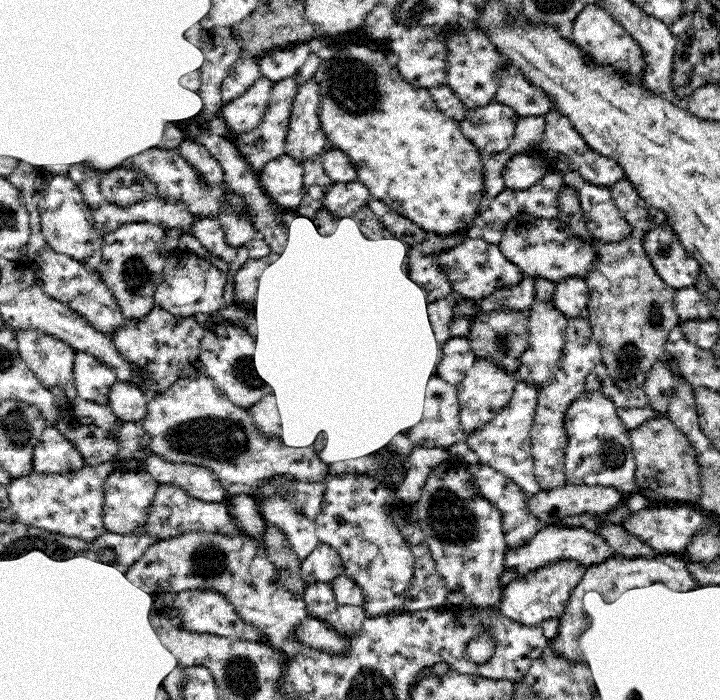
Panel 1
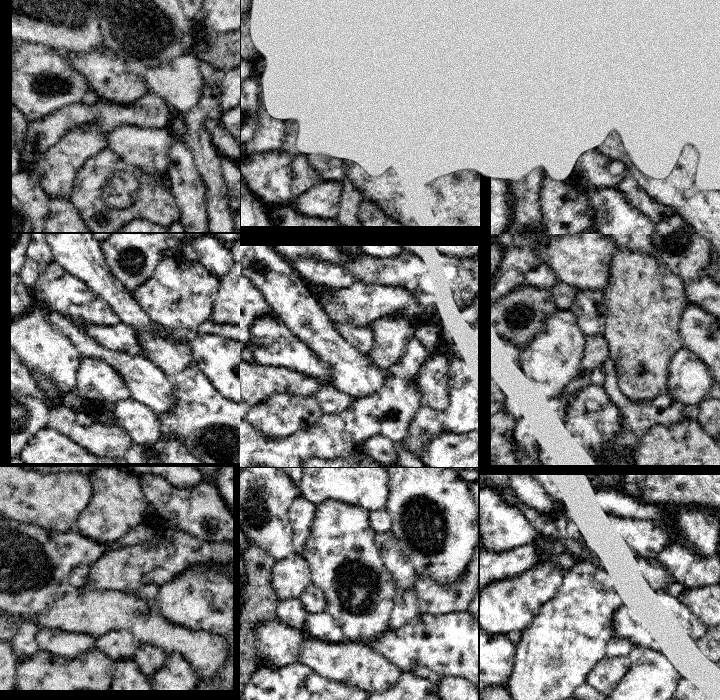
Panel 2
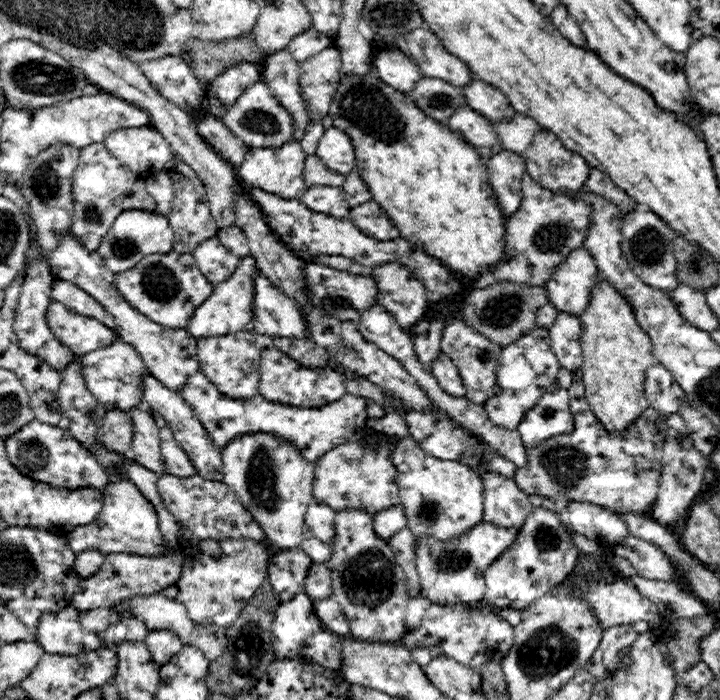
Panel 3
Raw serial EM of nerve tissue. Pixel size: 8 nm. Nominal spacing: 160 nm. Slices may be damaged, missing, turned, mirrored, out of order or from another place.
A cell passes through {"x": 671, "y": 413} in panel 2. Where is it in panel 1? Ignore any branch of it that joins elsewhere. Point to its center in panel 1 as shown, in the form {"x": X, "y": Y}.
{"x": 622, "y": 399}

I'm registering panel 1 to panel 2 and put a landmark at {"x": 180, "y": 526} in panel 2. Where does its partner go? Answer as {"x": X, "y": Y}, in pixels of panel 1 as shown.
{"x": 197, "y": 530}

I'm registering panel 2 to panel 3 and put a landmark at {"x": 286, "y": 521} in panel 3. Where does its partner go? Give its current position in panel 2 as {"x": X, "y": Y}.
{"x": 271, "y": 529}

